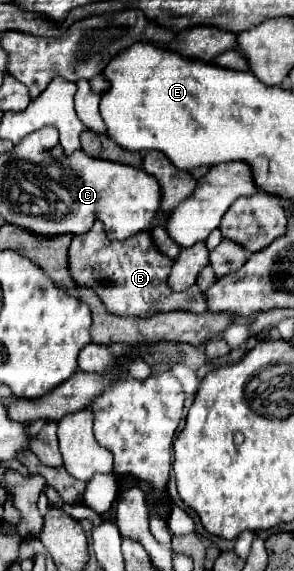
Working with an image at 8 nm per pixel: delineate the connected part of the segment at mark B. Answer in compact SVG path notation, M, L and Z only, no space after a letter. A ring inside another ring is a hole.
M95 220L93 228L89 232L75 234L71 240L71 246L69 246L69 274L71 274L71 278L75 280L77 286L91 288L101 298L107 312L111 312L115 316L149 318L149 316L159 314L159 312L175 312L175 310L205 314L209 308L207 308L207 300L205 300L199 286L189 286L187 290L177 292L167 284L167 276L169 276L171 268L173 268L173 260L167 258L159 248L155 248L155 242L153 242L149 232L140 232L133 238L124 241L109 240L101 220Z

